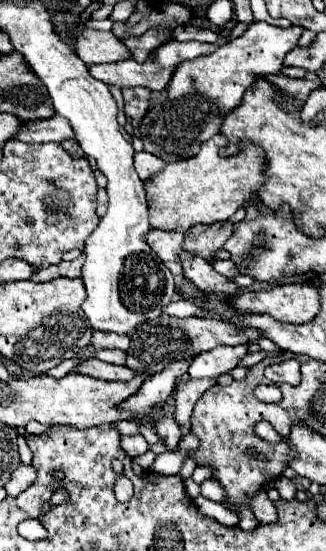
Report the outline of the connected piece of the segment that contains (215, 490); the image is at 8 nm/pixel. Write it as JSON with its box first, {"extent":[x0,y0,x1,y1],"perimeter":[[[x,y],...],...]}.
{"extent":[202,479,224,501],"perimeter":[[[214,479],[212,481],[204,481],[202,483],[202,497],[210,499],[210,501],[222,501],[224,499],[224,491],[222,491],[220,483],[214,483]]]}

